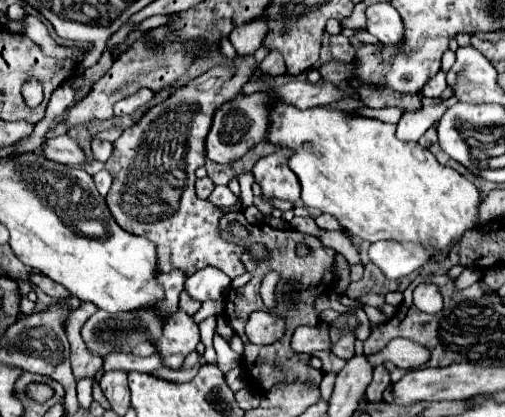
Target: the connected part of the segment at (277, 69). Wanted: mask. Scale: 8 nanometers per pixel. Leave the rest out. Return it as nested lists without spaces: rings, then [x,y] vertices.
[[[270,51],[266,55],[266,59],[260,63],[260,73],[262,75],[270,75],[270,77],[278,77],[278,75],[286,75],[286,65],[282,55],[278,55],[276,51]]]

